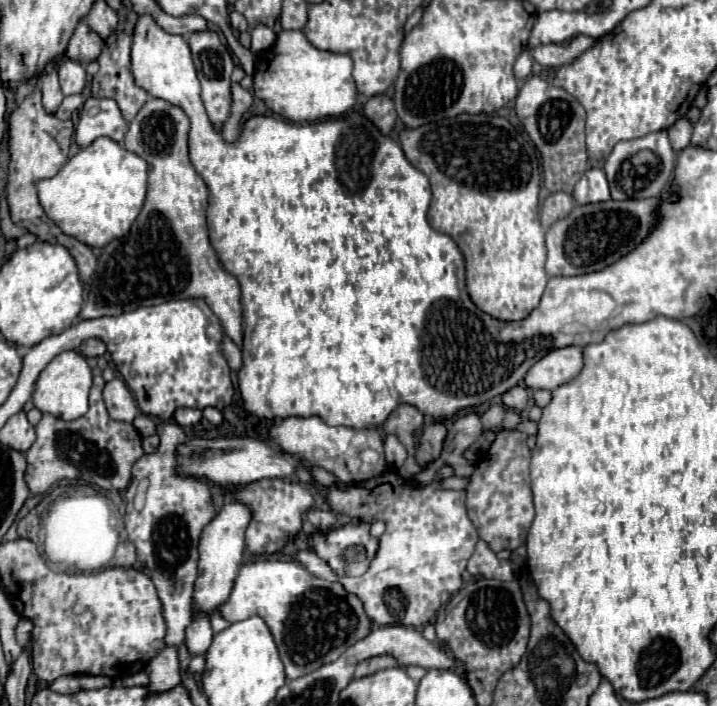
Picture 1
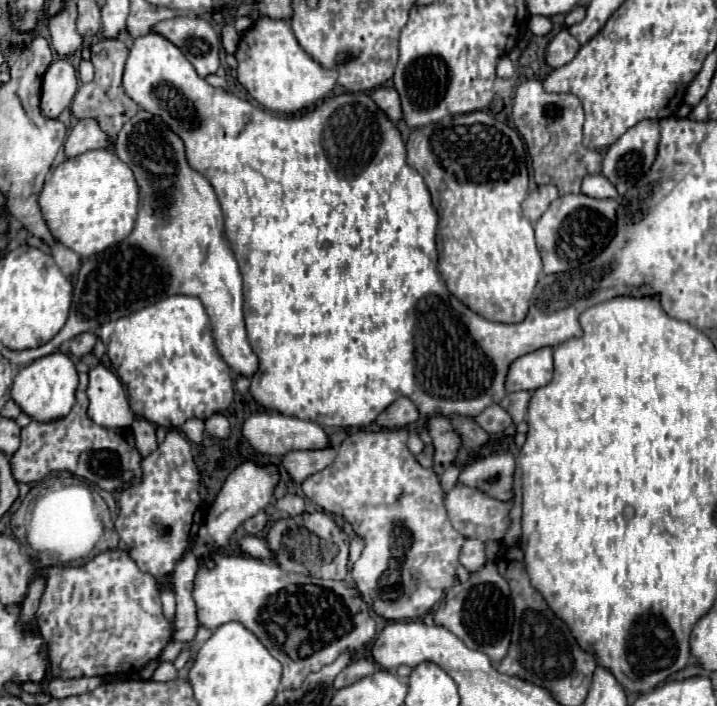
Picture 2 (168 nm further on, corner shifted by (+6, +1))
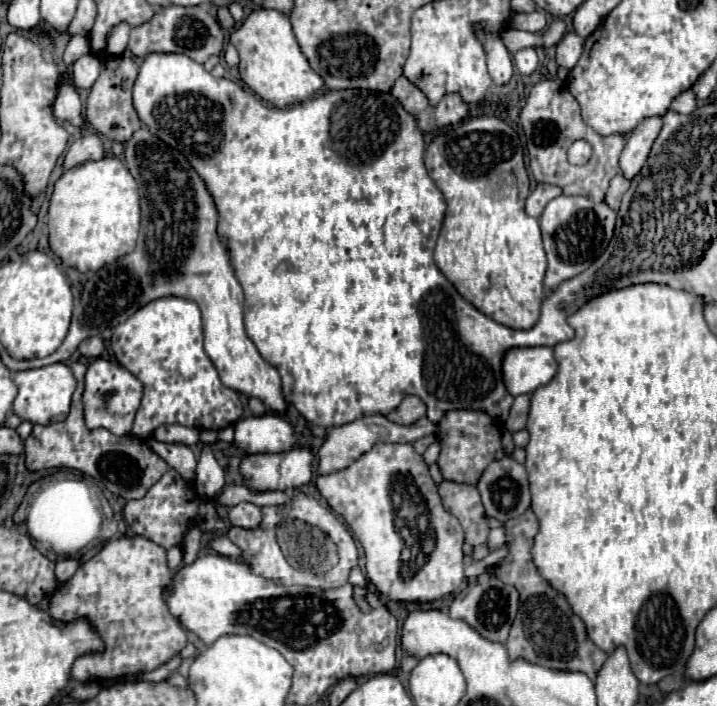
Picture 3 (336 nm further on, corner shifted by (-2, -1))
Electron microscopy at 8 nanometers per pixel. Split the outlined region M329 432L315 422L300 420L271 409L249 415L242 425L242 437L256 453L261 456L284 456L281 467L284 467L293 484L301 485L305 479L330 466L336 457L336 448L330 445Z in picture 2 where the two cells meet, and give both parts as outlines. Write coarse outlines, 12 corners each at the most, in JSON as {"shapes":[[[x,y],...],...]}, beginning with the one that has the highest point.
{"shapes":[[[271,409],[249,415],[242,437],[261,456],[330,446],[315,422]],[[336,448],[292,451],[284,467],[293,484],[330,466]]]}

